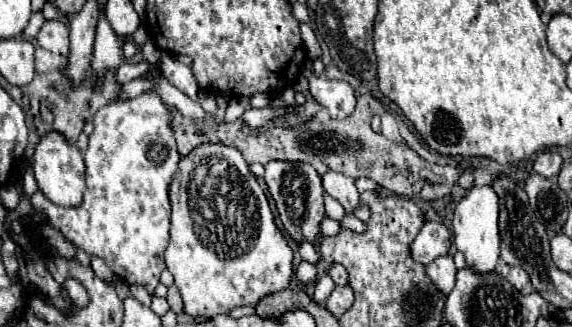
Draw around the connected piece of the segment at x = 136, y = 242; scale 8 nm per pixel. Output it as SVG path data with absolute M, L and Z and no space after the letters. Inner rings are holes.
M148 90L148 92L142 92L138 98L132 98L132 100L116 100L116 102L110 102L106 104L104 108L100 108L94 118L92 118L92 124L94 124L94 132L88 136L90 142L88 142L88 150L84 152L84 164L86 164L86 192L84 192L84 202L76 208L62 208L62 206L56 206L52 204L40 190L34 192L30 196L30 204L32 204L32 210L36 214L42 214L56 230L60 230L66 240L70 240L76 248L82 248L88 256L98 256L102 258L112 270L116 276L120 276L120 280L124 280L126 284L142 284L146 286L146 290L150 294L154 294L154 288L158 286L160 282L160 274L166 270L166 264L164 264L164 252L168 248L168 226L170 226L170 196L168 196L168 188L170 188L170 180L172 176L176 174L178 170L178 162L180 162L180 152L178 152L178 146L176 146L176 140L174 140L174 130L170 128L170 120L174 118L172 110L168 104L162 102L160 94L156 90Z

